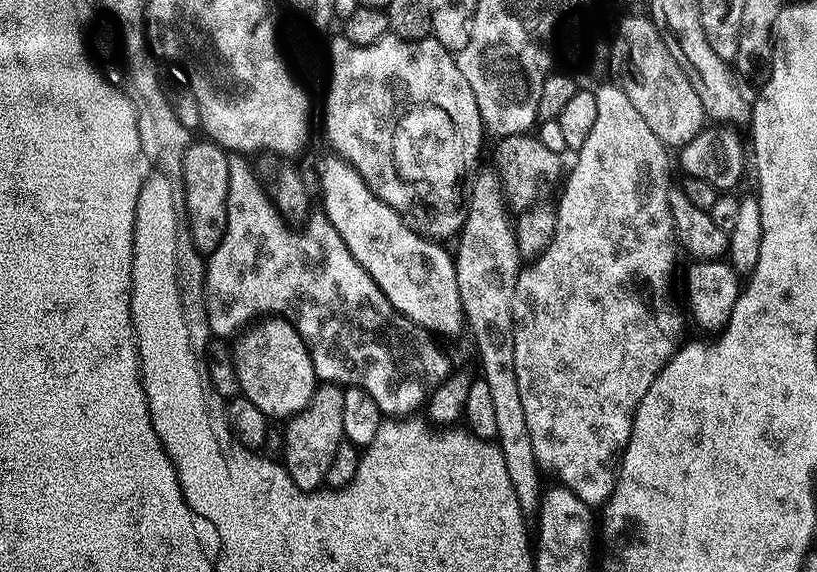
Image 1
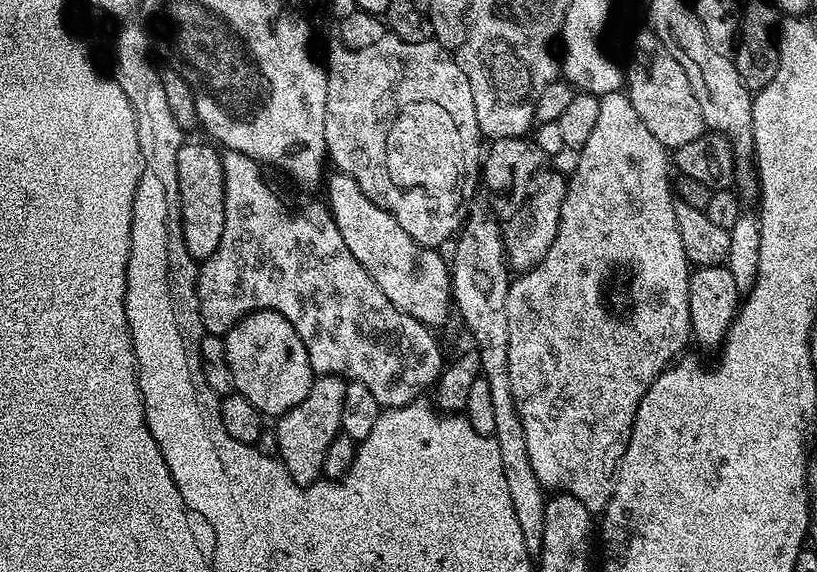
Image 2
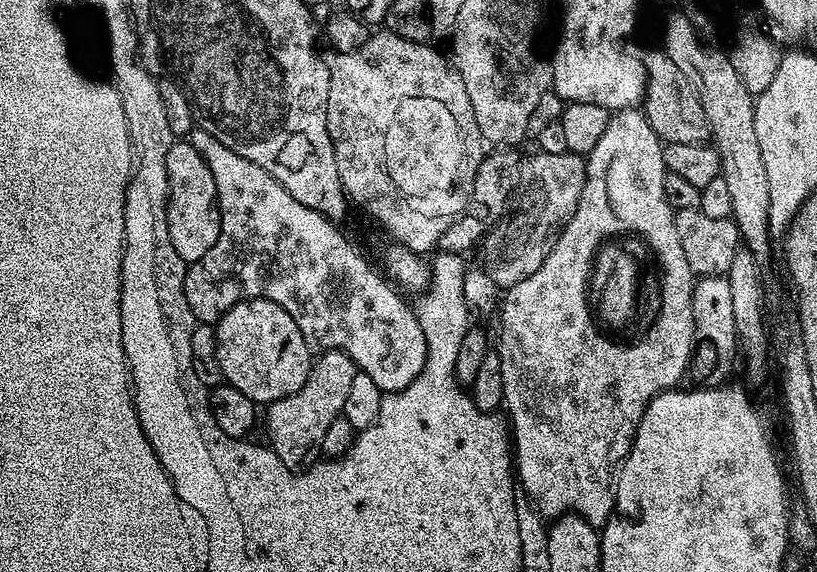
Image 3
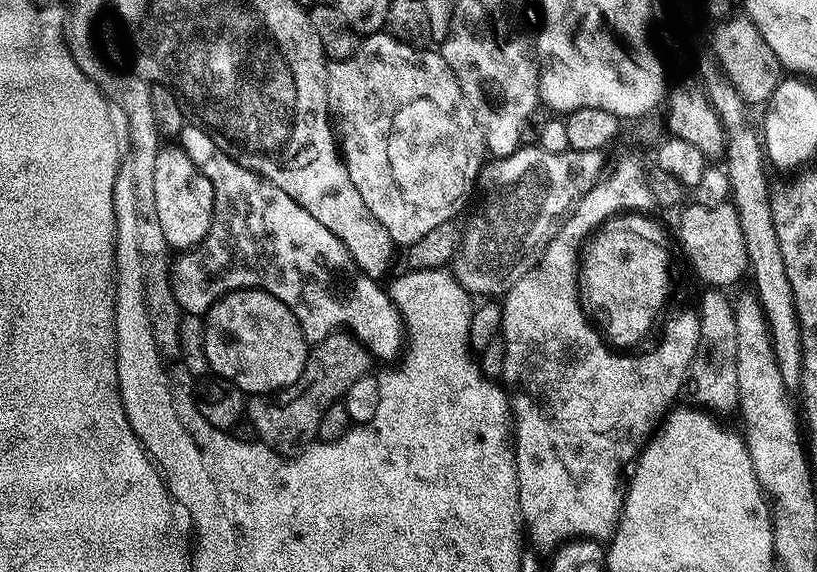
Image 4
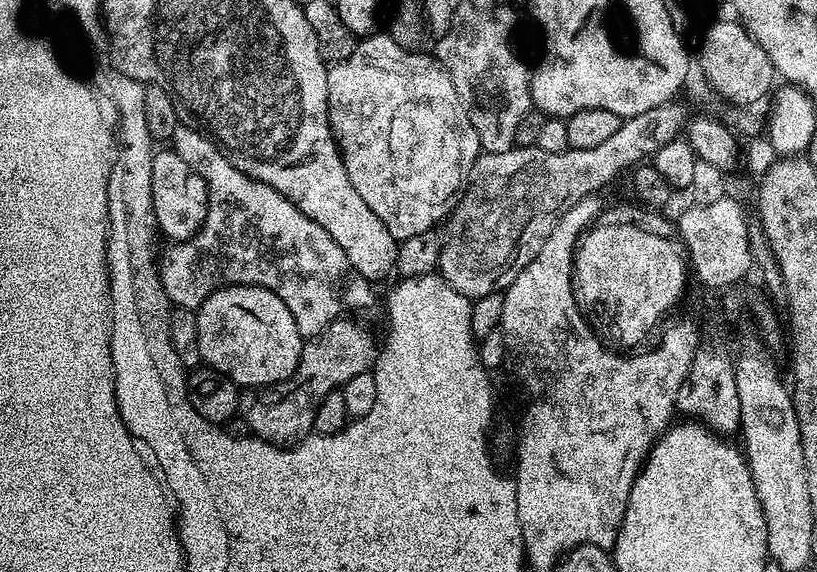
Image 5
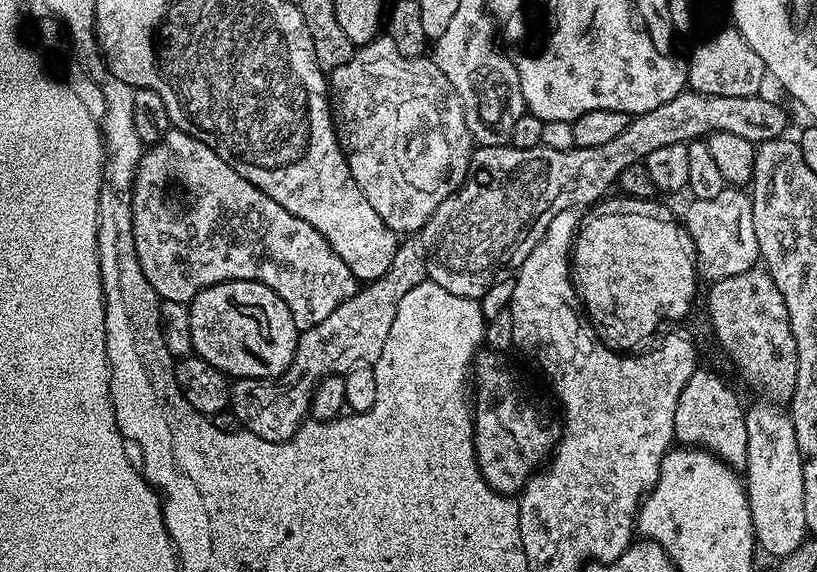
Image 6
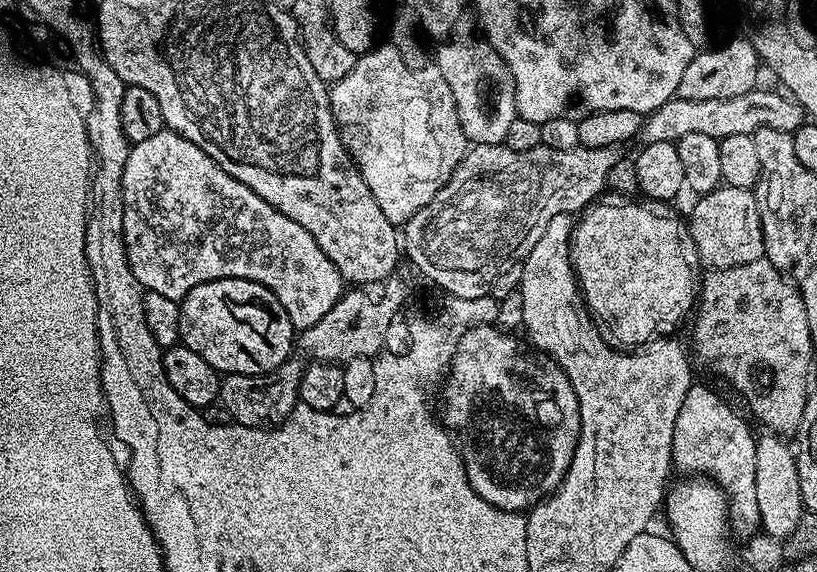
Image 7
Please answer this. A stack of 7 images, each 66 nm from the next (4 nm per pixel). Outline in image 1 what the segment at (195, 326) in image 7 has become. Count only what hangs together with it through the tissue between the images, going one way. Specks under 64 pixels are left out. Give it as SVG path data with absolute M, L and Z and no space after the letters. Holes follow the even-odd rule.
M261 319L236 342L232 348L232 357L238 370L243 399L254 402L254 406L258 406L264 416L273 421L280 420L276 422L284 422L296 416L311 402L318 387L314 362L308 347L304 345L304 339L288 320Z

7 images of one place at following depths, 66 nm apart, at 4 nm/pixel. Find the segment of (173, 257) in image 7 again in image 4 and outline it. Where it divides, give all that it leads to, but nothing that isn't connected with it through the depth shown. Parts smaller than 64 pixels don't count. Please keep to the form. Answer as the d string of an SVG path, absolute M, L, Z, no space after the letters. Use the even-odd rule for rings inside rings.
M185 123L178 145L190 156L198 170L206 174L214 190L213 224L208 236L196 248L177 255L172 265L172 293L181 313L203 316L214 302L226 294L243 288L261 288L274 294L278 302L292 311L309 345L321 344L328 336L343 330L363 344L375 359L376 356L380 360L401 359L406 348L406 331L396 303L383 287L379 288L381 285L377 281L371 280L361 268L356 267L346 246L342 246L342 242L334 238L322 222L317 222L308 211L302 210L302 206L286 194L286 190L278 190L274 182L234 162L234 158L220 149L205 128Z

